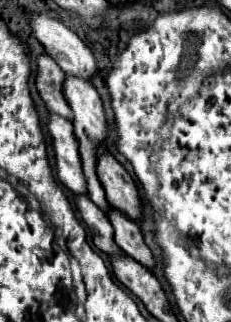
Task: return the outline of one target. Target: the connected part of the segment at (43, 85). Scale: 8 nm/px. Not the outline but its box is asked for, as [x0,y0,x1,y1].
[37,54,73,120]

